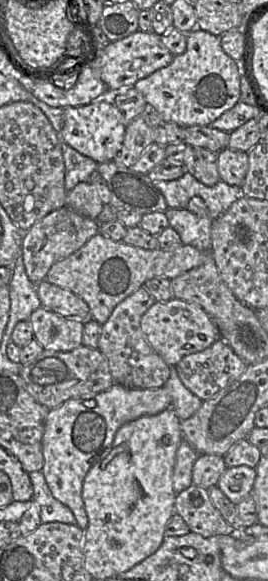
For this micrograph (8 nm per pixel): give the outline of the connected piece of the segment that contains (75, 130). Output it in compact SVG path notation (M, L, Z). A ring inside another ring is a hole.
M96 100L86 105L65 107L63 111L64 123L59 132L63 142L97 163L115 160L123 144L125 125L112 101Z

